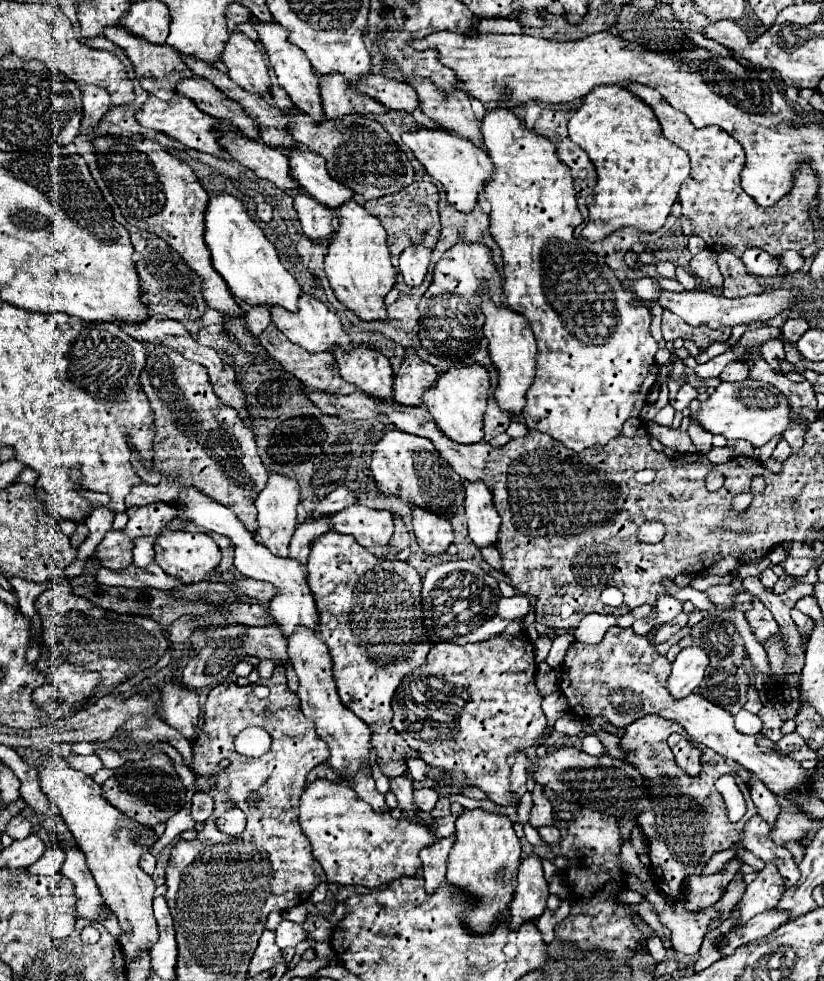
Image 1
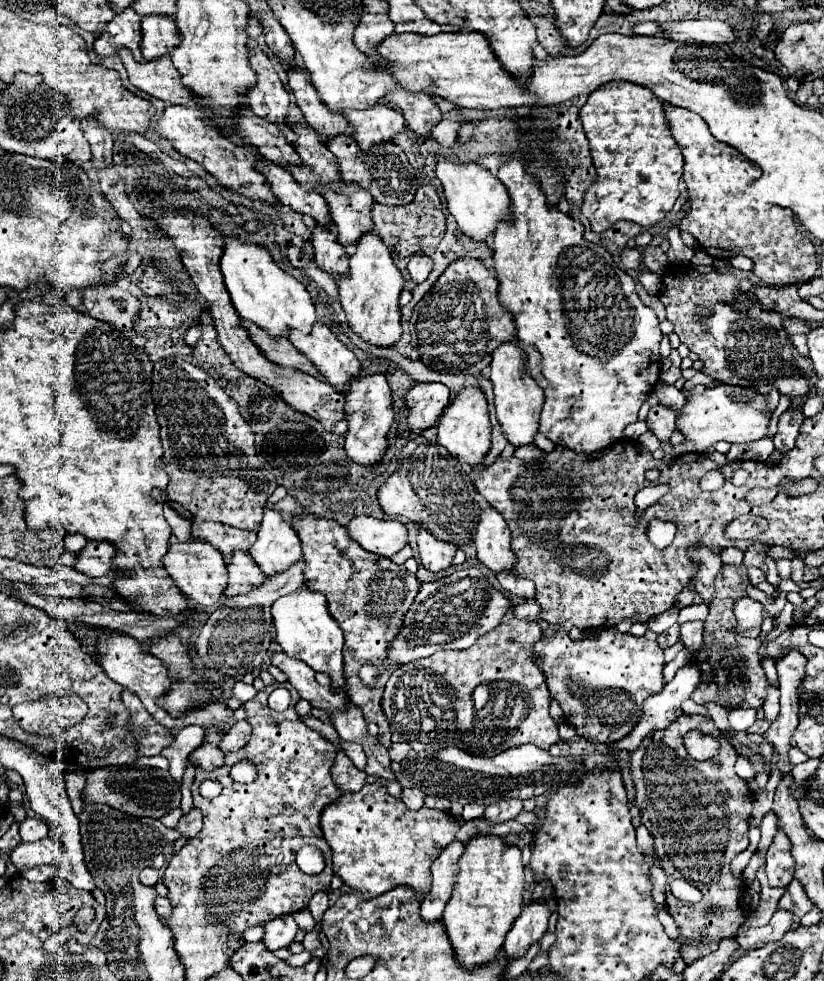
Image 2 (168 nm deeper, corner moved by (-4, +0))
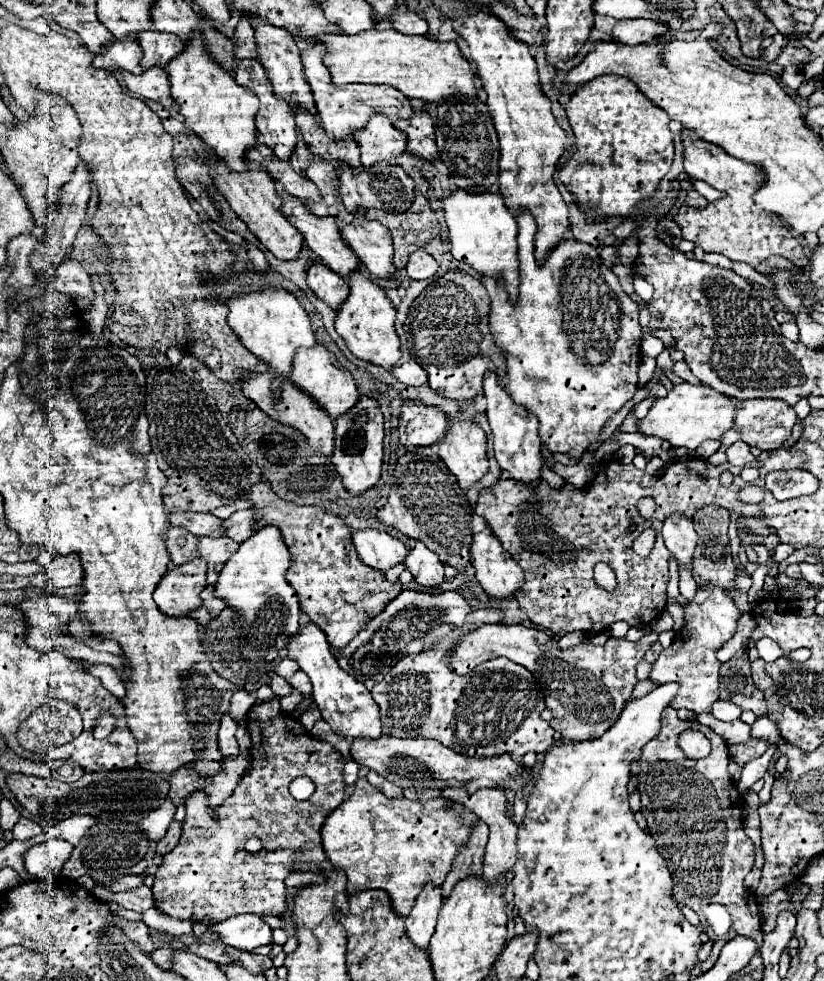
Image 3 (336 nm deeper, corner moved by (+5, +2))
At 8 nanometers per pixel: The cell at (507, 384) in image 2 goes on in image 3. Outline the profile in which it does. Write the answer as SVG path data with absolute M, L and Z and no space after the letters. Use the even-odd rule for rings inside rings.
M495 372L485 374L483 390L485 390L485 398L487 398L487 418L489 418L491 432L493 432L493 442L495 442L493 444L495 460L499 462L501 470L509 474L511 480L523 482L523 484L529 484L529 486L537 484L541 480L541 466L543 466L541 440L539 440L539 434L537 434L537 428L539 428L537 418L529 410L525 410L523 406L517 406L517 404L511 402L509 394L499 384Z

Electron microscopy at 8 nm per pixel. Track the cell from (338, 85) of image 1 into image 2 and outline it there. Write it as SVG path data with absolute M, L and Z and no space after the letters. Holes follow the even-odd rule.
M376 104L368 110L350 110L342 114L354 128L352 138L362 150L368 150L372 144L392 140L394 134L398 134L406 124L396 110L384 104Z

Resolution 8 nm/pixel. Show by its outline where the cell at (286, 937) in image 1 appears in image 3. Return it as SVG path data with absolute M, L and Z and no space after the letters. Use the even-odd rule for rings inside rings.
M241 914L227 918L225 922L215 924L211 930L219 938L219 942L247 952L251 952L261 944L273 942L271 928L255 914Z

